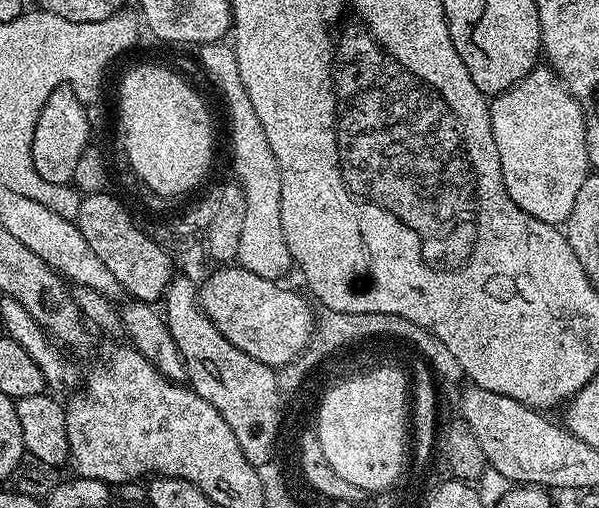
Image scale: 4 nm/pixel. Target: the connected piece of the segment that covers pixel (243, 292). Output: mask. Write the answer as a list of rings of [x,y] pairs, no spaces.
[[[221,265],[216,269],[217,272],[213,271],[204,276],[205,284],[202,282],[199,287],[199,302],[215,329],[219,329],[219,333],[223,333],[223,337],[227,337],[227,341],[231,341],[235,349],[243,349],[247,357],[255,357],[255,361],[274,369],[282,369],[281,367],[287,366],[296,355],[304,353],[309,339],[311,343],[314,338],[315,325],[309,319],[306,302],[300,290],[288,291],[281,287],[285,285],[279,285],[278,280],[258,277],[239,265]]]

